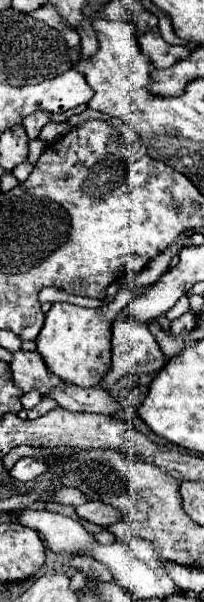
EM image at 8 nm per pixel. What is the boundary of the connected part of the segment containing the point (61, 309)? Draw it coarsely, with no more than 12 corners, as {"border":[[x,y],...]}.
{"border":[[183,236],[101,308],[53,304],[35,340],[67,384],[97,386],[111,322],[169,270]]}

